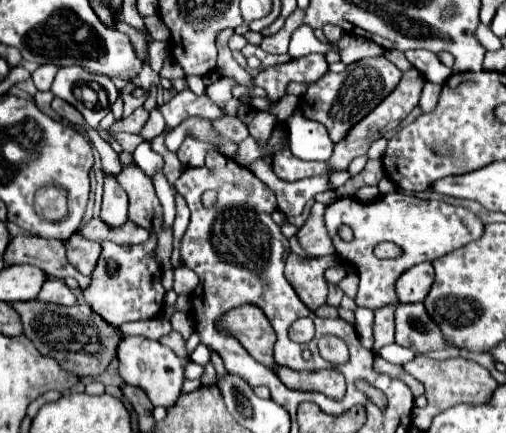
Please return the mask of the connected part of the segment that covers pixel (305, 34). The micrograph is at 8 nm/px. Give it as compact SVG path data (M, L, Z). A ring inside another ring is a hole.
M304 25L304 27L300 27L300 29L292 35L288 55L294 59L294 57L310 55L310 53L328 53L330 51L339 53L336 47L331 47L328 43L320 43L320 41L314 37L314 31Z

